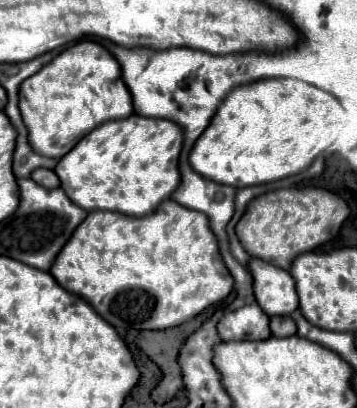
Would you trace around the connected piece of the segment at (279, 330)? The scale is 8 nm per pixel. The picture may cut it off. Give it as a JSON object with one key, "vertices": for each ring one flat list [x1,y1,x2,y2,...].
{"vertices":[[273,316,271,318,273,336,293,336,297,332,297,324,291,316]]}

